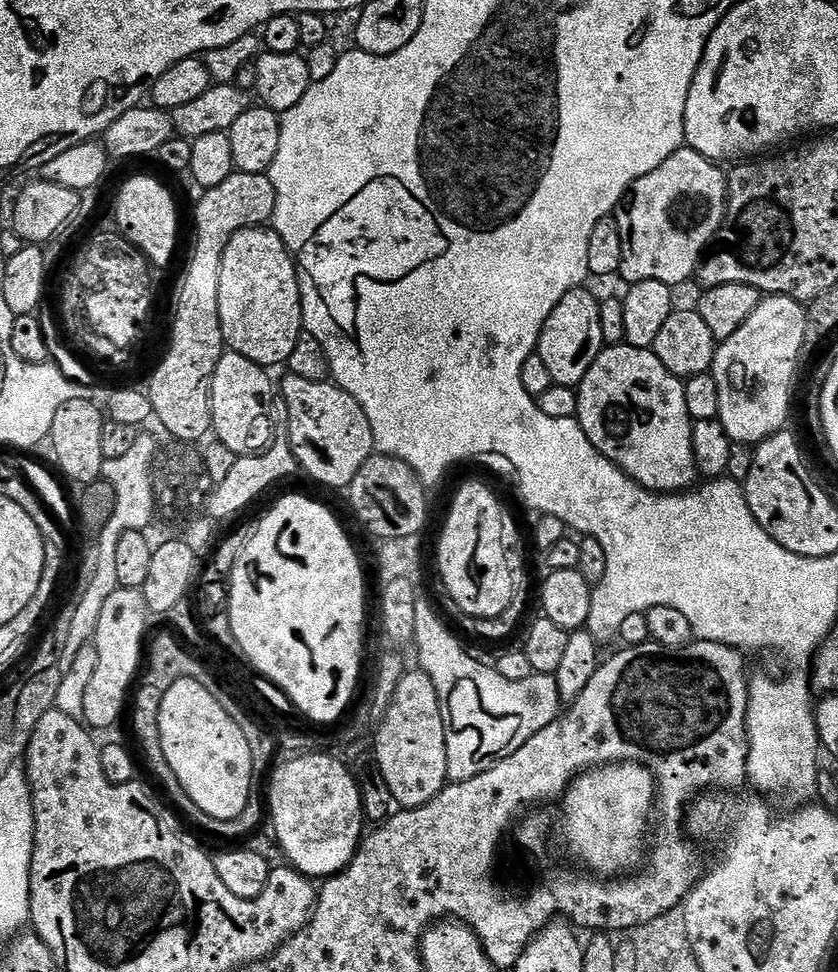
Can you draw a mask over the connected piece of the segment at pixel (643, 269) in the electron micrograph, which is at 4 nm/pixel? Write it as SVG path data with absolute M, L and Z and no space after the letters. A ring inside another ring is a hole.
M687 146L678 149L658 170L650 170L638 178L630 189L632 205L628 216L620 216L620 235L624 237L624 257L620 263L619 275L628 279L629 285L640 284L644 280L657 280L669 286L677 286L683 280L691 281L700 265L700 257L708 251L726 220L726 197L728 182L726 172L717 161L694 151Z

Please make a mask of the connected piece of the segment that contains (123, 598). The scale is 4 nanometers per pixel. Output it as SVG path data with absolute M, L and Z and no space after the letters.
M119 587L116 593L106 599L94 637L98 650L98 666L94 669L94 676L85 696L85 721L89 729L108 728L123 712L125 715L134 681L142 668L144 627L147 626L148 619L150 613L139 588Z

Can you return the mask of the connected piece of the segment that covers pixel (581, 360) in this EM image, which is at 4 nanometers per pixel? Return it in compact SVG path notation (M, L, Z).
M581 286L566 294L562 302L550 314L546 326L540 335L538 355L546 362L546 370L550 370L553 385L561 388L575 389L586 378L590 366L598 358L600 349L605 347L600 321L600 300Z

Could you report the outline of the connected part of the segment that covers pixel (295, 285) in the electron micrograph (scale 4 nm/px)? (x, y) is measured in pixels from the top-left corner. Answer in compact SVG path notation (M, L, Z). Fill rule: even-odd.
M271 227L244 228L230 238L222 258L218 310L224 343L231 351L241 352L265 370L272 370L275 364L287 365L290 354L294 354L294 346L305 331L304 307L300 301L300 278L295 259L283 238Z

